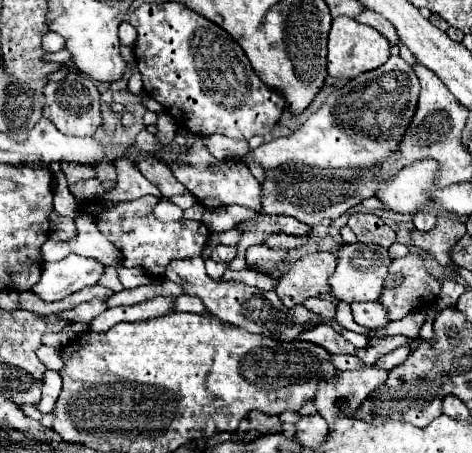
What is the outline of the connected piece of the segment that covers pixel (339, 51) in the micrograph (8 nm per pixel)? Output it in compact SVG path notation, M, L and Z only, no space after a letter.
M336 17L328 37L328 75L338 79L354 79L370 69L384 65L390 57L390 43L376 29L356 23L350 17Z

